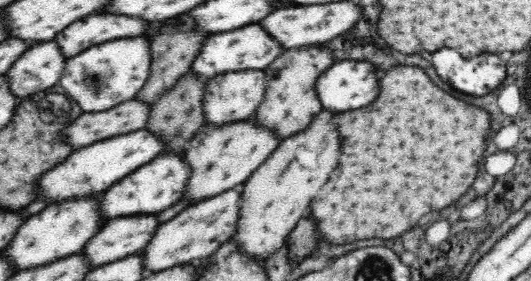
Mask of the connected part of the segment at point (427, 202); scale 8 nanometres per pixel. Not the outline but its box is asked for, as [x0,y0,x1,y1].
[311,67,491,245]

